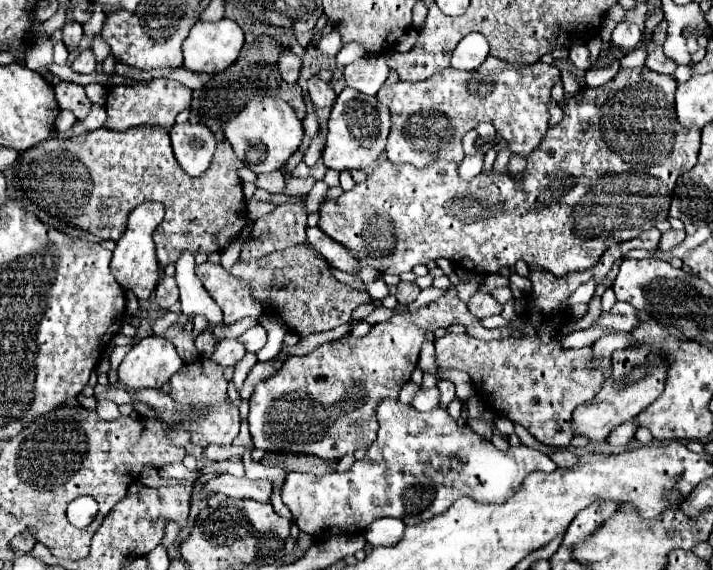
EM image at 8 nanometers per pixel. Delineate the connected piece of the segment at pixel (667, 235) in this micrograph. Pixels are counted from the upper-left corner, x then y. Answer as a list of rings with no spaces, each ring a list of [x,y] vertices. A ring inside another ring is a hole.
[[[669,229],[669,231],[665,231],[665,233],[663,233],[661,243],[659,243],[659,249],[667,251],[667,249],[675,247],[677,243],[681,243],[683,239],[685,239],[685,231],[675,231],[675,229]]]

